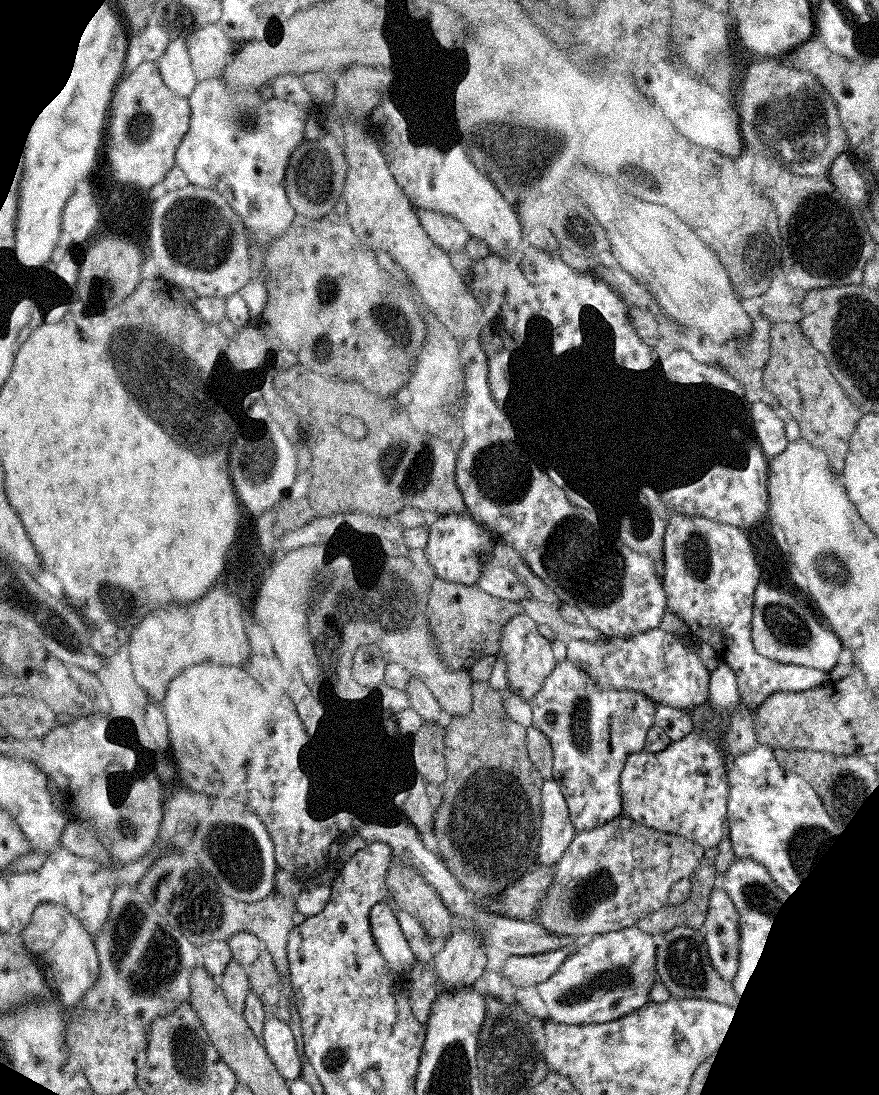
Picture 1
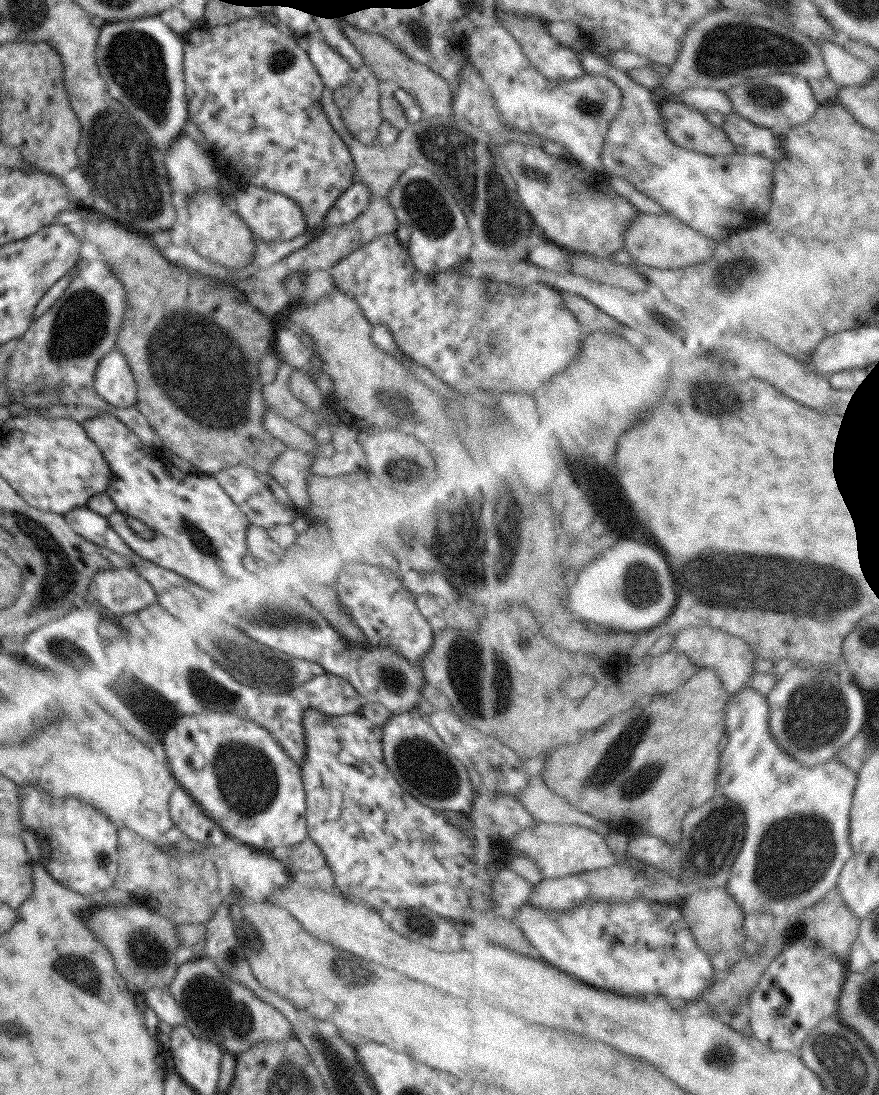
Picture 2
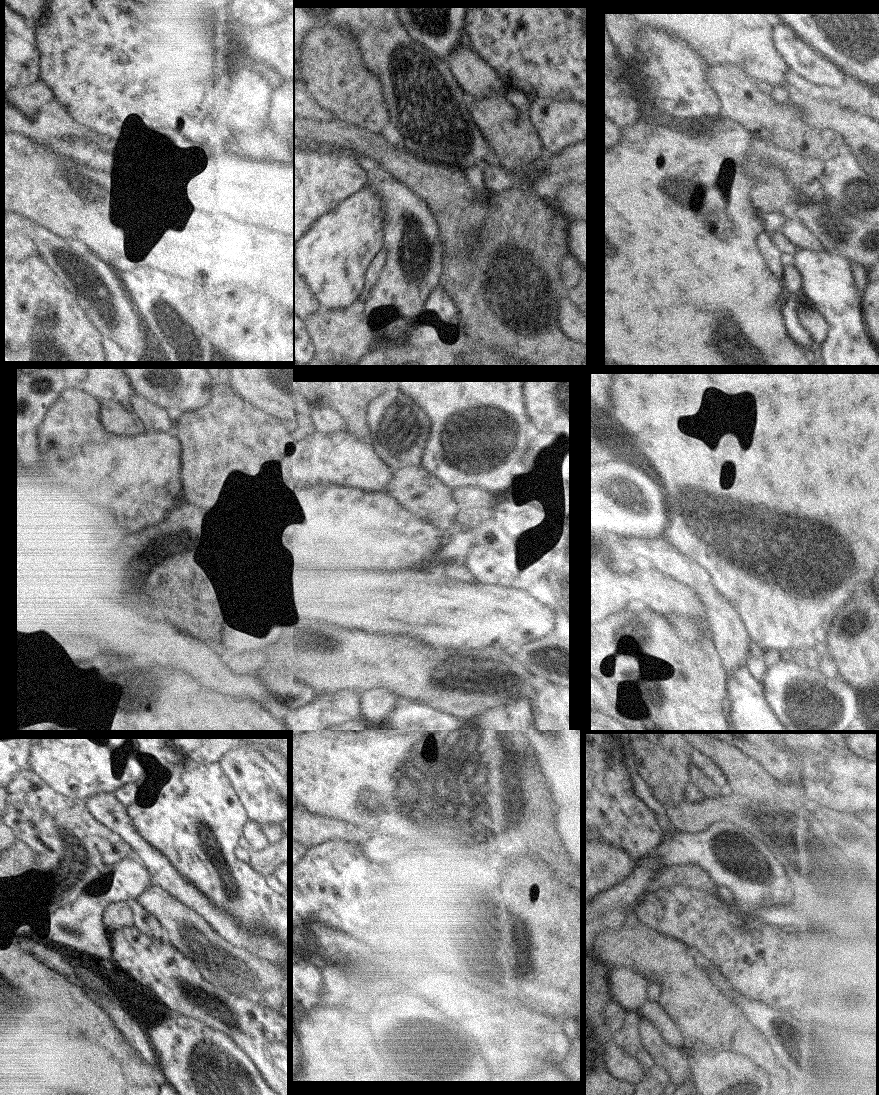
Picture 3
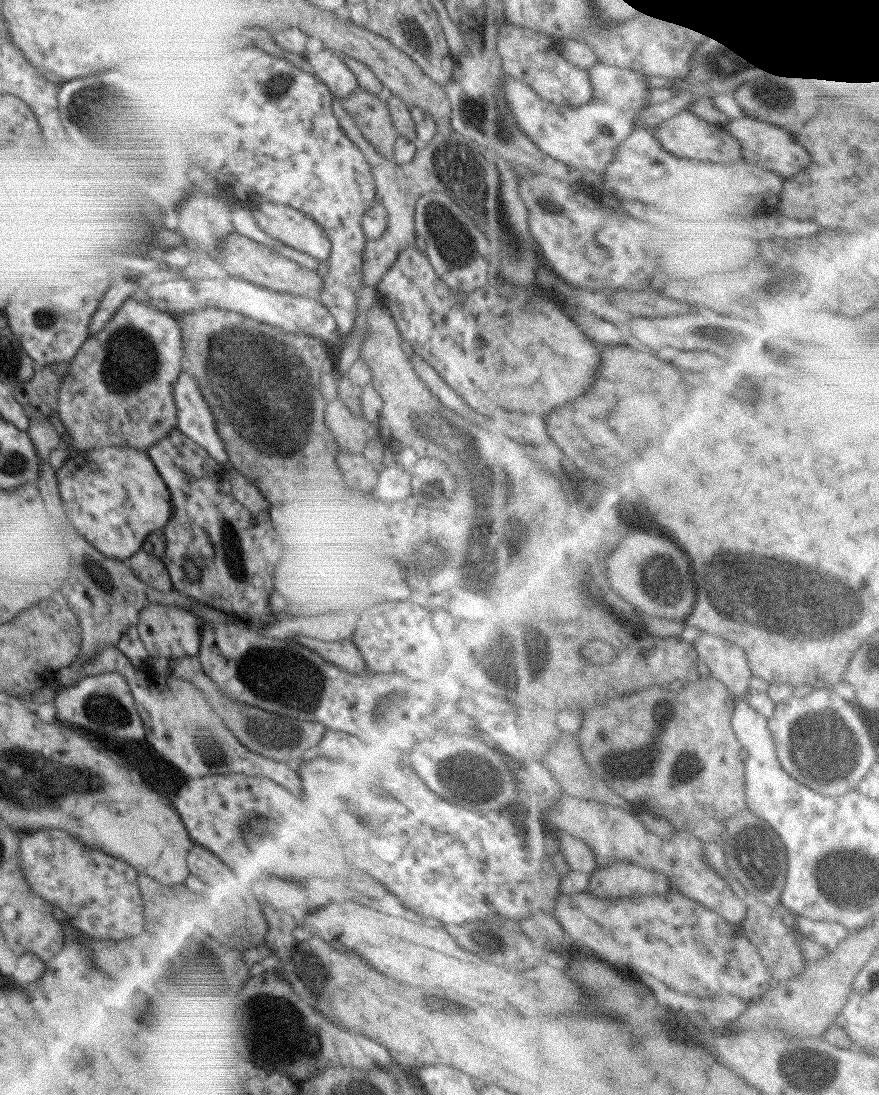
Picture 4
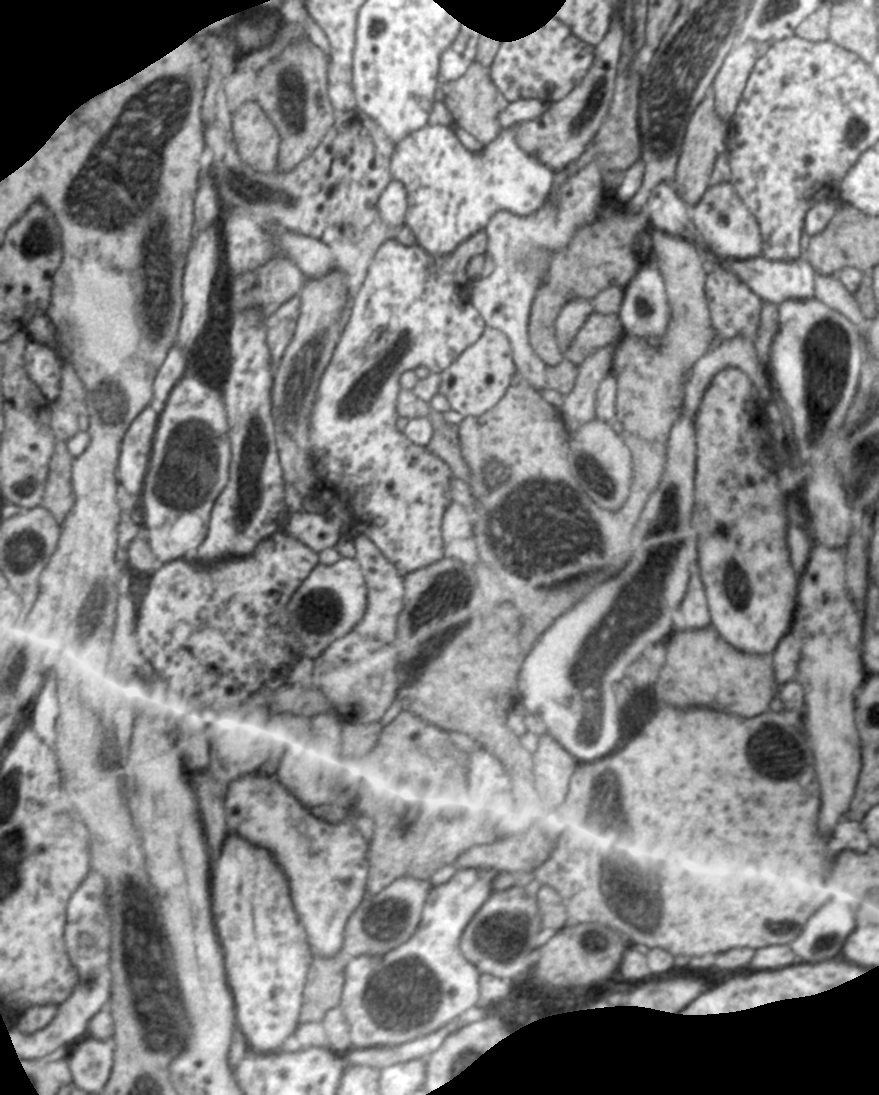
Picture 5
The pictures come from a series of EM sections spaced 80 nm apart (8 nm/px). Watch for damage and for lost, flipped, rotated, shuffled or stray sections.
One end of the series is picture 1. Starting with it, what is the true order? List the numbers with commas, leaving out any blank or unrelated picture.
1, 4, 2, 3, 5

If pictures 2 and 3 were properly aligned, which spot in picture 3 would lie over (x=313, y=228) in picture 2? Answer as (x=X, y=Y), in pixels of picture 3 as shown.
(x=634, y=874)

